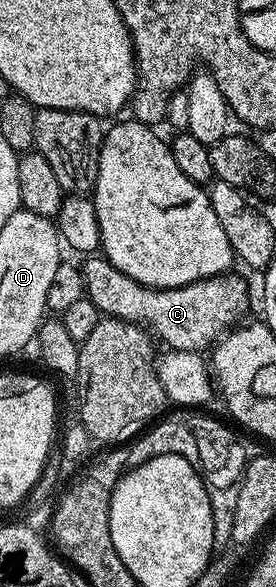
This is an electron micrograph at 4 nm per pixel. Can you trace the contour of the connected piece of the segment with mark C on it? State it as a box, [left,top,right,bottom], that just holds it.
[82,257,251,352]

